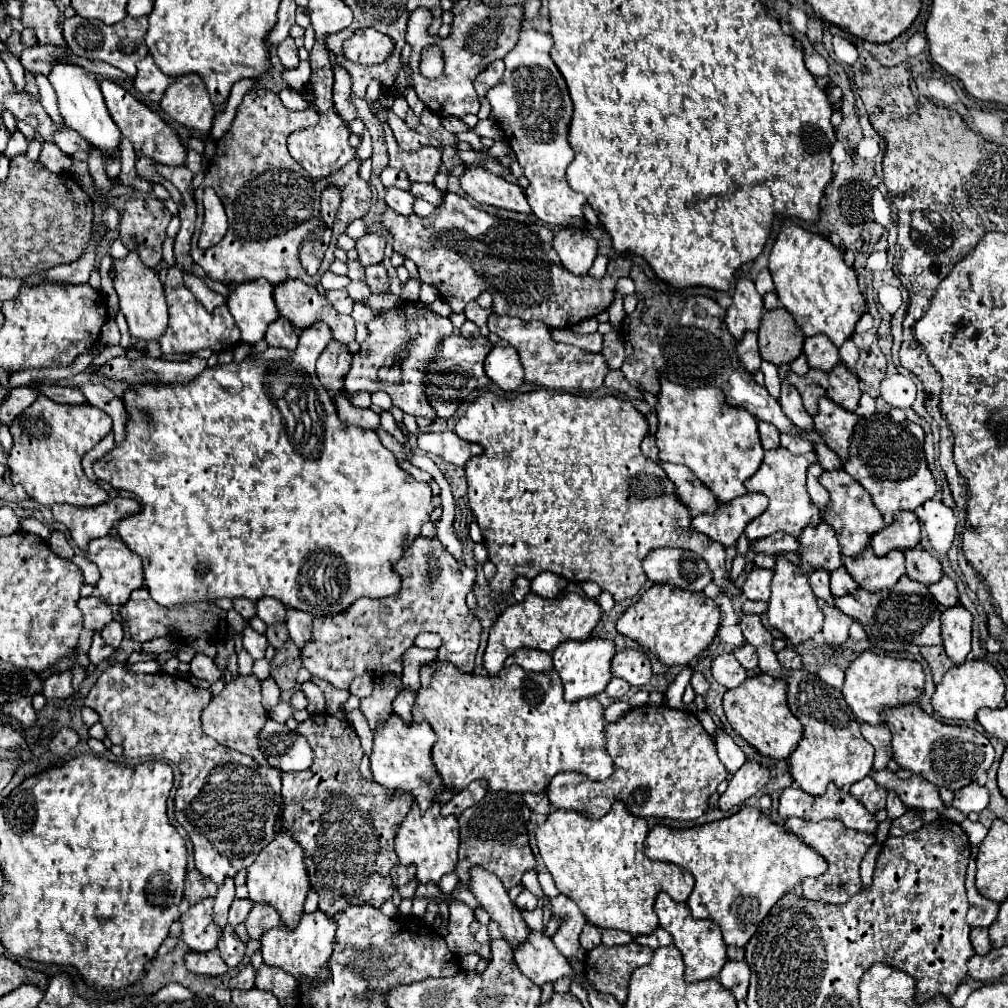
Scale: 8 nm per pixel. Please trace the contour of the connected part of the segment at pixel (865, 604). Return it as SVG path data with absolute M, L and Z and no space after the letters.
M838 567L830 573L830 587L836 599L836 607L860 621L866 629L866 635L874 647L888 653L904 653L918 649L922 645L940 645L940 603L930 595L928 587L922 583L914 583L908 575L902 575L894 589L886 591L866 591L858 589L852 575L848 575L846 567Z

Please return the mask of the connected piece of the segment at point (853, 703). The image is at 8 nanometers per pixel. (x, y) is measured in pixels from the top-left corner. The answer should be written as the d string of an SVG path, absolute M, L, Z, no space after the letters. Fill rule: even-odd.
M872 651L860 653L850 667L846 669L846 681L842 687L844 699L850 705L852 713L866 723L882 723L880 711L884 707L896 707L900 703L916 701L924 691L924 671L922 665L914 659L894 659L886 655L876 655Z

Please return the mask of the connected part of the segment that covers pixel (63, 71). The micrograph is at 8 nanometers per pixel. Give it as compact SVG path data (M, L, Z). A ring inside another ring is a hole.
M58 61L58 63L54 63L54 67L48 75L48 81L52 83L52 87L58 95L58 107L60 107L60 115L62 115L64 123L70 129L74 129L76 133L80 133L88 143L92 143L94 147L112 155L120 145L120 131L104 105L104 97L102 97L96 75L86 71L84 67L78 67L76 63Z

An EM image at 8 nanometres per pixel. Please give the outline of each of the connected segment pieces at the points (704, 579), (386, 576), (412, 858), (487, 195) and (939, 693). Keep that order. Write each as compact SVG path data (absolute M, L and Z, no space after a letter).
M654 549L644 559L644 571L652 583L670 581L690 591L702 591L712 581L708 563L688 549Z
M316 323L314 327L306 327L302 333L300 333L300 341L298 341L298 347L294 351L286 351L284 347L268 347L264 349L262 353L256 353L252 355L252 359L247 358L242 363L230 363L223 365L216 365L216 367L206 367L198 377L194 377L192 381L188 383L176 383L176 385L170 385L170 383L140 383L140 385L134 385L130 387L130 391L126 391L122 395L122 401L124 401L124 407L126 407L126 413L128 413L128 421L126 421L126 439L122 445L114 447L112 451L108 451L102 459L94 461L94 473L98 479L110 483L112 487L116 489L128 489L130 493L134 493L142 505L140 513L138 515L132 515L124 521L120 521L118 525L118 535L122 537L122 541L128 545L130 551L138 553L142 557L142 563L144 563L144 585L148 587L152 599L160 605L178 605L178 603L194 603L194 601L208 601L208 599L218 599L218 597L228 597L228 599L236 599L236 597L246 597L246 599L260 599L264 595L270 595L270 597L276 597L278 601L282 601L284 605L290 605L294 609L300 609L300 611L308 611L312 613L314 617L320 617L320 615L334 615L334 613L340 613L344 611L352 601L360 599L360 597L370 597L370 599L376 599L376 597L388 597L388 595L396 595L400 591L400 577L394 575L392 571L392 565L402 557L404 553L404 547L420 533L420 527L424 521L430 519L430 511L434 509L432 507L432 491L430 491L430 485L428 483L418 483L412 479L410 473L406 473L392 451L388 451L378 435L374 431L366 431L366 429L360 429L360 427L354 427L354 425L346 425L338 419L338 409L334 409L334 395L326 393L318 375L316 375L316 359L318 355L324 351L324 347L328 345L328 341L332 339L332 333L328 329L326 323Z
M414 803L410 811L406 813L406 821L398 825L396 831L396 855L400 857L402 865L416 865L416 877L420 883L428 881L440 881L442 875L452 873L458 863L458 819L454 815L442 817L440 815L440 803L432 803L426 811L420 811L420 807Z
M480 165L464 167L464 173L460 177L460 187L478 203L496 205L502 209L522 211L522 213L530 211L526 203L526 195L518 185L508 183L506 179L488 173Z
M968 659L966 663L954 665L944 673L942 681L936 685L936 691L932 695L932 707L944 719L972 721L976 719L976 711L980 707L996 709L1002 699L1004 699L1004 679L996 671L996 667L980 659Z

